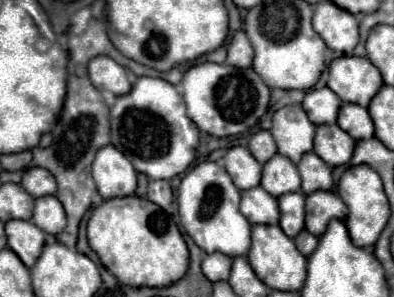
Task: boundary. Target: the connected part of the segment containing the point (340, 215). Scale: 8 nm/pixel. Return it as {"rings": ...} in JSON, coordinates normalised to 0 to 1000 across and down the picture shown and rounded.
{"rings":[[[799,643],[774,657],[774,771],[805,798],[825,785],[840,737],[876,737],[881,697],[845,643]]]}

